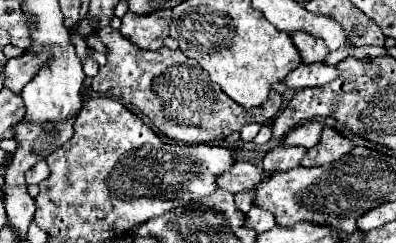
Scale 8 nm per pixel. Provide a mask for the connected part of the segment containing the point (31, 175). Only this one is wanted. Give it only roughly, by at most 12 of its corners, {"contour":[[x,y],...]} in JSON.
{"contour":[[39,161],[25,171],[25,185],[41,183],[49,177],[49,167]]}

